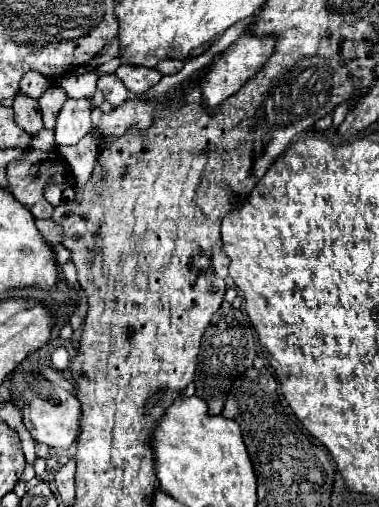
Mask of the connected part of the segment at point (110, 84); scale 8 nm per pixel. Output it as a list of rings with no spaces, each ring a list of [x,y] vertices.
[[[105,73],[105,75],[101,75],[99,81],[97,81],[97,87],[103,91],[105,99],[107,99],[113,107],[121,105],[121,103],[131,95],[131,93],[127,91],[127,87],[121,83],[121,79],[119,79],[115,73]]]

